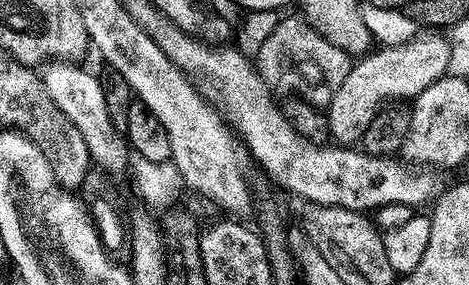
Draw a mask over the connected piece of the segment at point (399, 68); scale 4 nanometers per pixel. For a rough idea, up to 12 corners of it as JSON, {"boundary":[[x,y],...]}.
{"boundary":[[437,31],[380,46],[353,64],[326,106],[330,138],[358,144],[387,100],[449,73]]}

